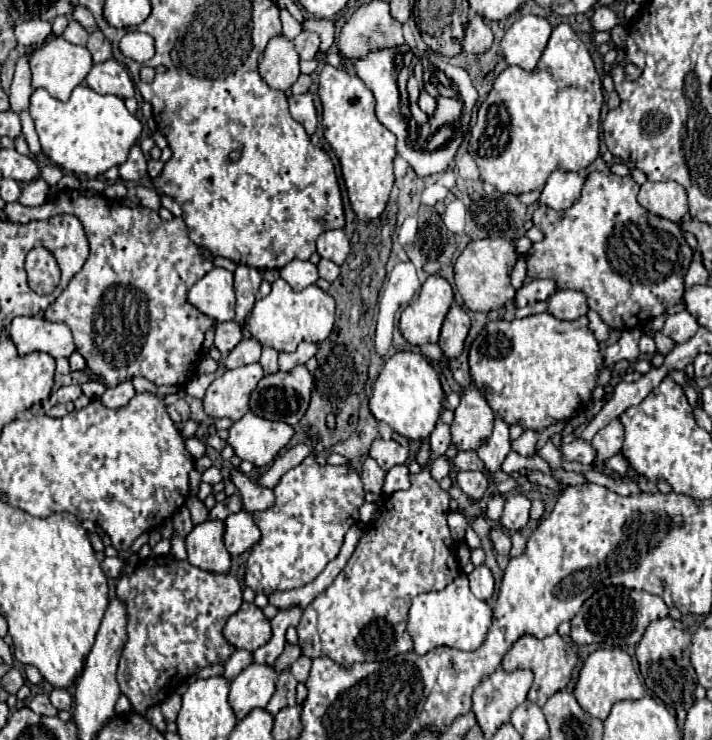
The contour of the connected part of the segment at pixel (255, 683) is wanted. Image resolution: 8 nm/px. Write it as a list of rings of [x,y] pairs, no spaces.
[[[248,665],[232,683],[228,703],[236,711],[236,719],[244,719],[252,709],[266,707],[276,691],[278,673],[270,665]]]

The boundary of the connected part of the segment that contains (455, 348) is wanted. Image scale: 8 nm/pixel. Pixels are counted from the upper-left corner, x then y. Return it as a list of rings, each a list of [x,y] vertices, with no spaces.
[[[454,301],[448,315],[446,315],[446,319],[444,319],[444,327],[442,327],[440,341],[438,341],[438,345],[440,345],[446,359],[458,357],[462,353],[468,331],[470,331],[470,317]]]

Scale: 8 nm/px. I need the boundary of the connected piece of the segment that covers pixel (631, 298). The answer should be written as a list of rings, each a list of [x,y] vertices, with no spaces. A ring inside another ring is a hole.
[[[608,169],[590,173],[580,199],[570,209],[554,211],[546,205],[540,205],[534,211],[534,225],[544,233],[544,239],[532,243],[526,253],[530,279],[546,277],[556,283],[556,289],[582,291],[588,297],[588,307],[596,311],[612,329],[644,327],[652,317],[674,305],[680,305],[684,295],[684,273],[692,261],[692,249],[678,227],[676,233],[674,229],[668,233],[656,229],[656,225],[650,225],[650,213],[636,201],[638,189],[640,185],[634,183],[632,177],[620,177]]]

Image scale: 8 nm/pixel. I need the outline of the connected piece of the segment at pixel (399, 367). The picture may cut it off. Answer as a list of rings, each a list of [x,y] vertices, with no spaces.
[[[412,351],[394,353],[380,371],[370,397],[370,411],[378,421],[388,423],[396,433],[406,439],[428,439],[440,419],[444,401],[444,391],[438,379],[438,373],[432,365],[420,355]]]

